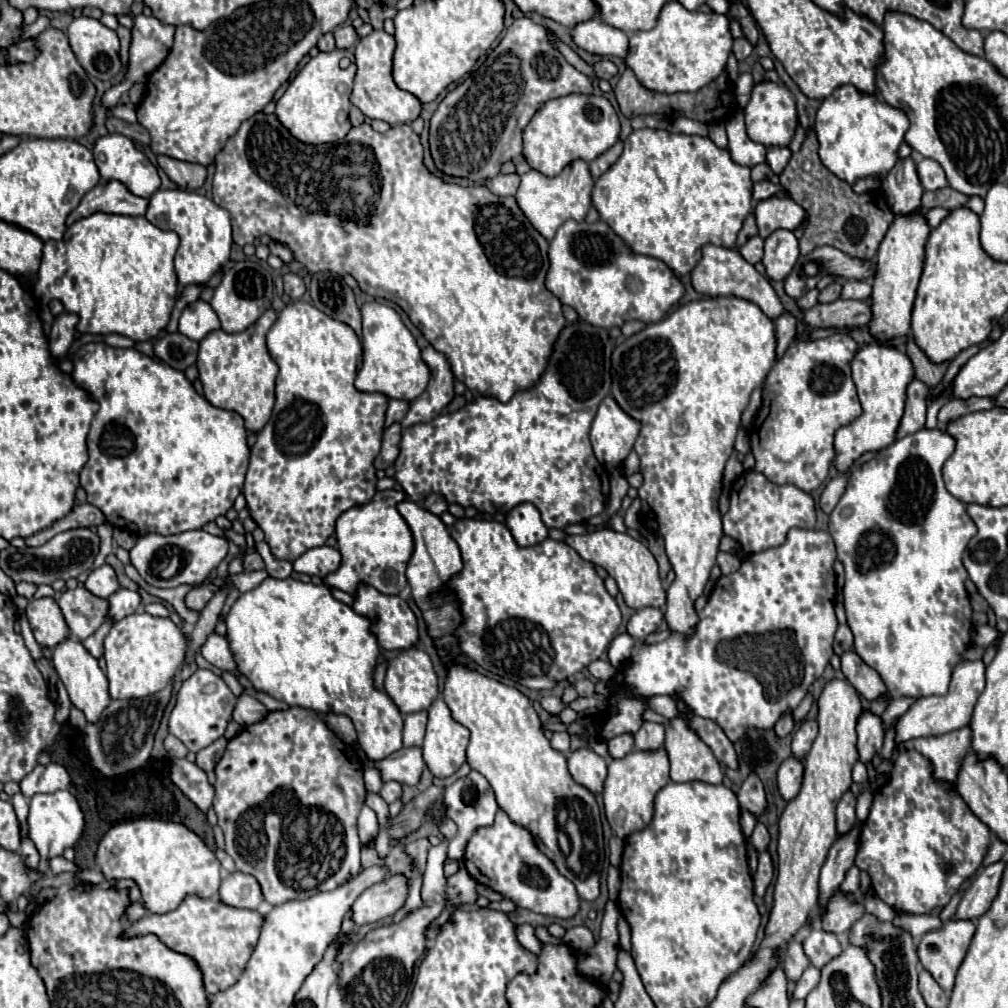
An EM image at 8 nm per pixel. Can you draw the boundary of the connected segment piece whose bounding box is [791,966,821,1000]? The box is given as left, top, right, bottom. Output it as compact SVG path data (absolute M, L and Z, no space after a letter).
M809 966L803 972L803 976L797 980L797 986L795 986L795 992L793 992L791 1000L805 1000L807 994L817 986L819 978L821 978L821 972L815 966Z

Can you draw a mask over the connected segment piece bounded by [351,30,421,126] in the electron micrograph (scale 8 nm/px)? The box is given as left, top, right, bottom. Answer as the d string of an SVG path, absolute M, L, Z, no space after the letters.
M373 30L369 36L359 40L359 44L355 46L357 74L355 74L355 86L351 92L351 102L367 118L383 120L391 126L397 126L397 124L413 122L419 116L421 104L417 102L417 98L413 98L413 94L405 94L403 90L397 90L397 86L391 78L393 50L395 50L395 40L385 30Z

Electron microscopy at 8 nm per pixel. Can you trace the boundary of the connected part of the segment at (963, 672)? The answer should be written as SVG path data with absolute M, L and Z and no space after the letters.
M961 662L953 670L949 692L943 696L927 696L917 698L911 708L897 720L895 724L895 744L903 744L913 738L923 736L939 736L947 734L951 730L959 730L969 724L969 714L973 712L973 706L979 698L979 694L985 688L985 666L983 662Z

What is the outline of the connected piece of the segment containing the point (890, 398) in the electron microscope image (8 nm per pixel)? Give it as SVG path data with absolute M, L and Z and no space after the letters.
M879 342L863 346L855 354L851 368L863 414L835 432L835 468L839 474L851 472L865 452L879 452L895 442L905 408L905 388L913 380L913 366L905 350L889 348Z

